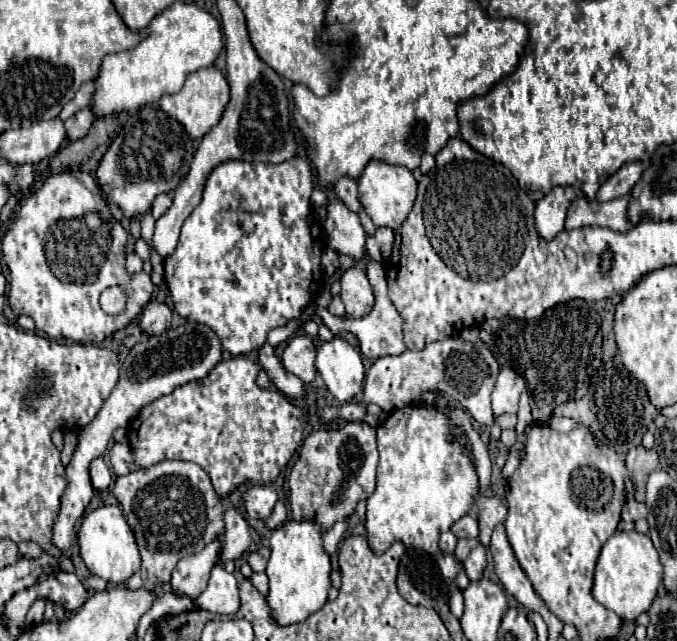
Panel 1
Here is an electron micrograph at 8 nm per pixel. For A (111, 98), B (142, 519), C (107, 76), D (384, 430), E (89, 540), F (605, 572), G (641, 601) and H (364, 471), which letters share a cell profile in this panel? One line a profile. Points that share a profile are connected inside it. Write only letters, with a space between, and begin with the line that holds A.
A C
B
D
E
F G
H

